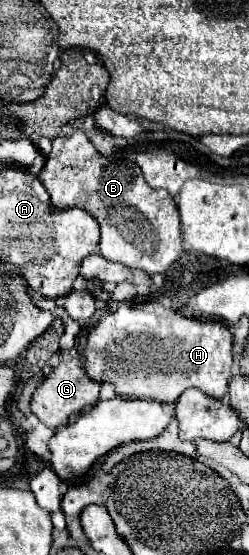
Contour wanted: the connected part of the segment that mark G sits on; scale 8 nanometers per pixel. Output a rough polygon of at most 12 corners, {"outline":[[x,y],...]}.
{"outline":[[75,348],[35,390],[31,412],[49,428],[99,400]]}

